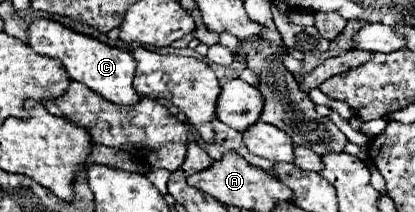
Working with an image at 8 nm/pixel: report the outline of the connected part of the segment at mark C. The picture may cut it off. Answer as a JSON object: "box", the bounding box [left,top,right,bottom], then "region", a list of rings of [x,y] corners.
{"box":[27,17,139,105],"region":[[[43,17],[31,19],[27,27],[27,39],[35,53],[59,59],[71,79],[87,85],[89,89],[103,95],[105,99],[119,105],[133,105],[139,101],[139,93],[133,89],[135,61],[129,51],[119,49],[119,47],[109,47],[91,35],[73,31],[71,27],[65,27],[59,21],[43,19]]]}

